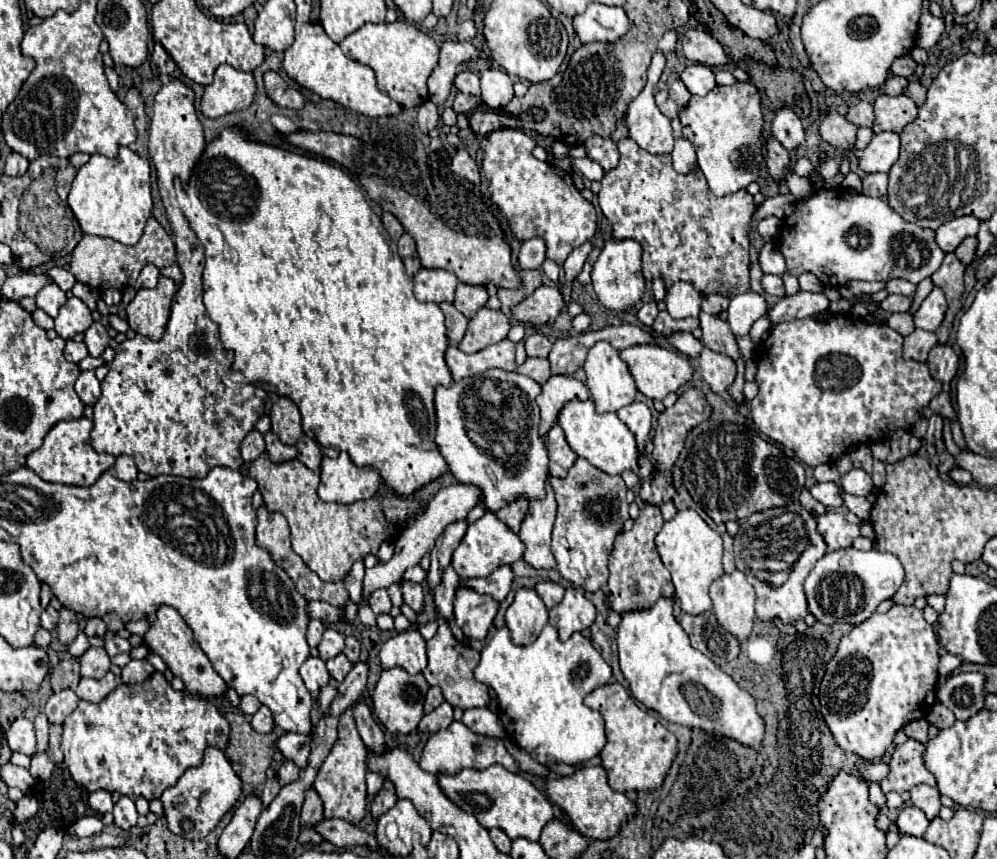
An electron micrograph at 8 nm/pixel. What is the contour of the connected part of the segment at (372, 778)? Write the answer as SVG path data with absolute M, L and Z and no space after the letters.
M367 772L367 794L369 794L369 798L375 798L381 792L381 786L383 786L383 778L373 774L373 772Z

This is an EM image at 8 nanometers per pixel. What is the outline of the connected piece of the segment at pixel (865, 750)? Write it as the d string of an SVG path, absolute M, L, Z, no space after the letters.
M895 604L889 612L875 612L865 622L857 624L847 636L841 638L837 654L827 664L819 702L821 714L833 734L833 740L849 754L863 760L877 760L893 744L893 736L911 720L925 718L935 702L935 682L937 682L937 662L939 662L939 642L931 624L925 622L923 612L915 606Z

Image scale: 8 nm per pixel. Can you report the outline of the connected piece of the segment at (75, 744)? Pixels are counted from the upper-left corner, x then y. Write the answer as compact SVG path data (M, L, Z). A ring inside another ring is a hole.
M153 672L149 680L143 684L121 684L115 692L111 692L103 702L79 702L79 706L65 718L63 722L63 740L61 750L65 754L65 764L73 776L73 780L85 786L89 792L109 790L119 792L129 798L145 796L147 800L159 798L165 788L173 786L179 776L191 768L199 766L203 760L203 750L207 746L225 748L229 736L229 722L219 714L219 710L201 696L189 696L185 692L173 690L161 672ZM151 686L151 696L145 690Z

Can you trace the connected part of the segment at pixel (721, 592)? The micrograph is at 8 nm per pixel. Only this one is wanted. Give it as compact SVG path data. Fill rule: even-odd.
M743 572L723 574L711 584L711 600L717 622L739 642L747 640L755 620L755 588Z

